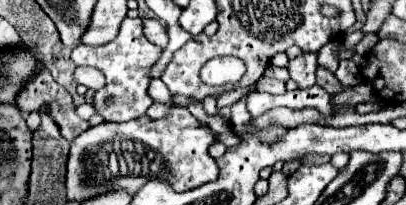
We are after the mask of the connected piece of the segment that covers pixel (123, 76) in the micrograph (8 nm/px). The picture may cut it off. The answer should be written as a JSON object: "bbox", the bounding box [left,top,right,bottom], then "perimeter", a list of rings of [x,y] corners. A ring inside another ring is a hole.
{"bbox":[71,18,161,122],"perimeter":[[[125,18],[115,40],[103,46],[79,44],[71,52],[71,60],[77,66],[93,66],[105,74],[107,84],[95,92],[93,108],[107,122],[127,122],[145,116],[145,110],[153,104],[147,88],[151,82],[151,68],[161,58],[161,48],[151,44],[141,30],[141,18]],[[107,98],[117,98],[117,104],[107,104]]]}

